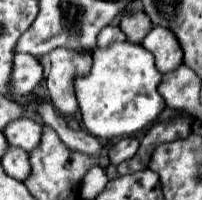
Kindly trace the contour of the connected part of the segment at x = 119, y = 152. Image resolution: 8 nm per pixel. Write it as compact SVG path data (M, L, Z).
M122 138L122 140L118 140L118 142L110 148L110 152L108 152L110 164L118 166L120 162L130 160L130 158L136 154L138 144L140 144L140 142L138 142L138 138Z

